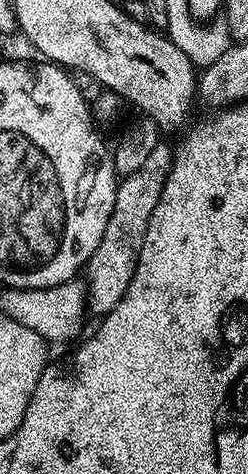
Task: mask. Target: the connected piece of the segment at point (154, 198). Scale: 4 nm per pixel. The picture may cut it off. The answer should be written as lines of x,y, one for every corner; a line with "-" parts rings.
157,144
135,171
124,174
118,180
115,207
107,223
107,231
103,231
103,239
99,247
95,247
95,255
91,255
88,265
83,270
83,281
87,286
87,305
92,312
94,309
97,315
116,310
135,275
137,253
141,250
143,235
147,235
151,211
155,211
159,195
163,195
167,175
173,166
173,150
172,144

